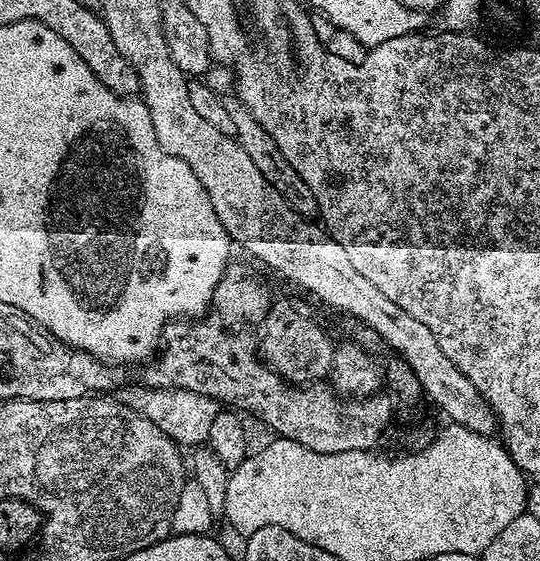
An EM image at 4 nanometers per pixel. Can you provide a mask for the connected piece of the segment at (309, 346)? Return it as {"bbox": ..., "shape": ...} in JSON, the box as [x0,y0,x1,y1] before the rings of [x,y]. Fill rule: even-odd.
{"bbox":[258,299,336,386],"shape":[[[275,299],[258,337],[258,354],[262,363],[267,364],[277,376],[299,386],[322,382],[329,377],[336,347],[335,341],[330,341],[325,326],[318,321],[313,308],[315,305],[310,304],[302,300]]]}

